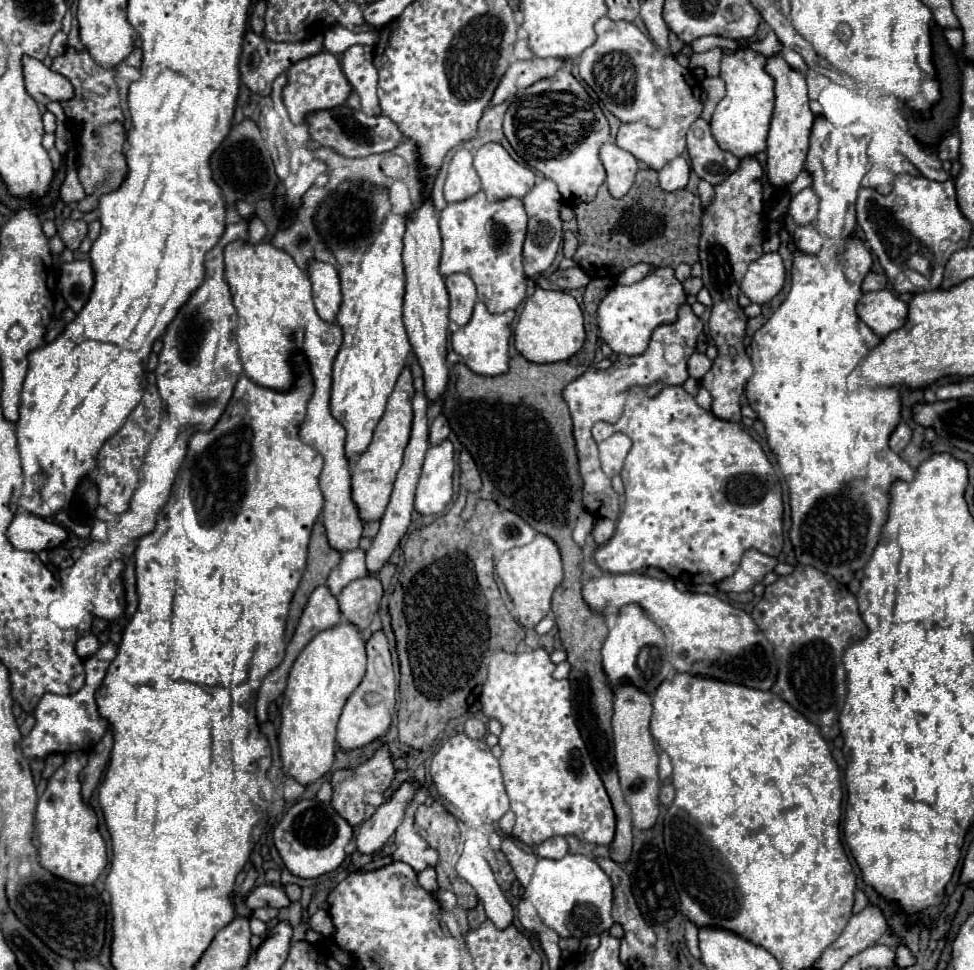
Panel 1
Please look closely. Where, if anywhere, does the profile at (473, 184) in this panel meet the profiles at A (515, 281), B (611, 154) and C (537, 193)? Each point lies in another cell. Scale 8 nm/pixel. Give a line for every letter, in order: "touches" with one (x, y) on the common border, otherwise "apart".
A: touches (464, 199)
B: apart
C: apart

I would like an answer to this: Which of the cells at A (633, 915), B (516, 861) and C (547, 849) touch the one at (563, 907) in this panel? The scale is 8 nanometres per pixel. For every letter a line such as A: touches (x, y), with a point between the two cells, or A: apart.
A: touches (612, 886)
B: touches (532, 874)
C: touches (553, 858)

